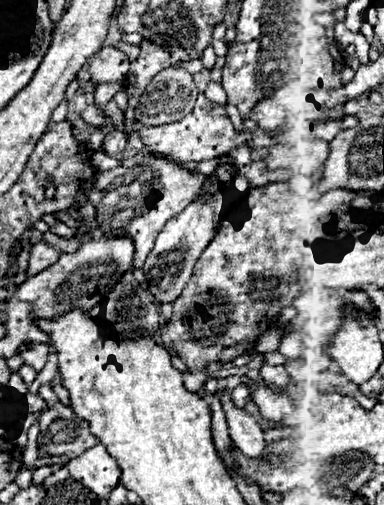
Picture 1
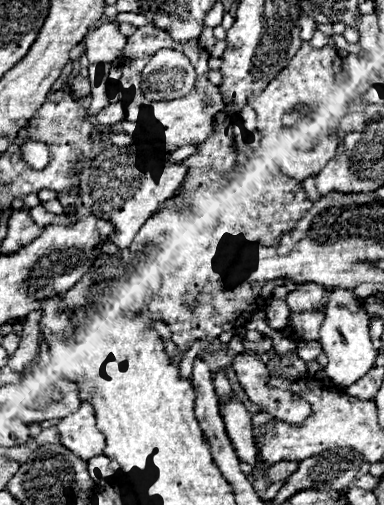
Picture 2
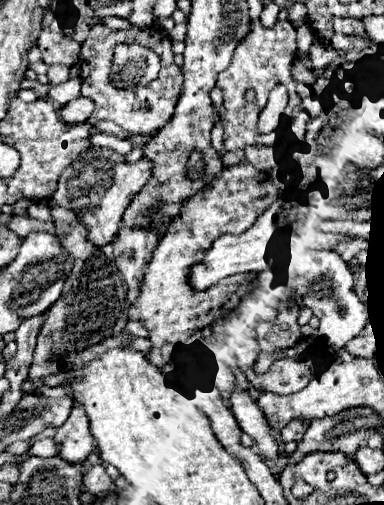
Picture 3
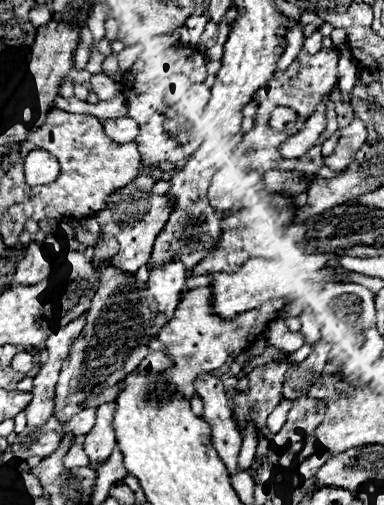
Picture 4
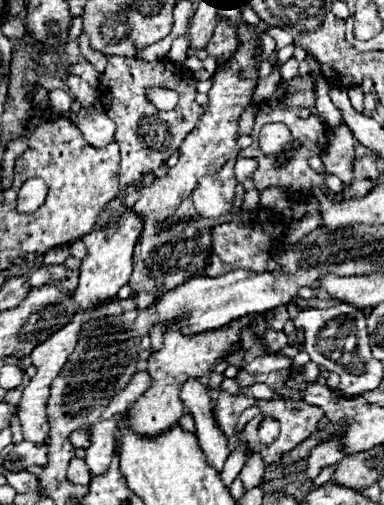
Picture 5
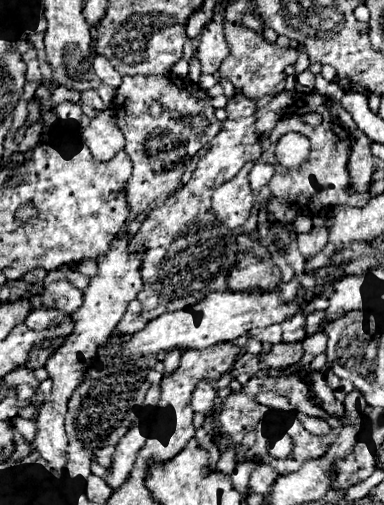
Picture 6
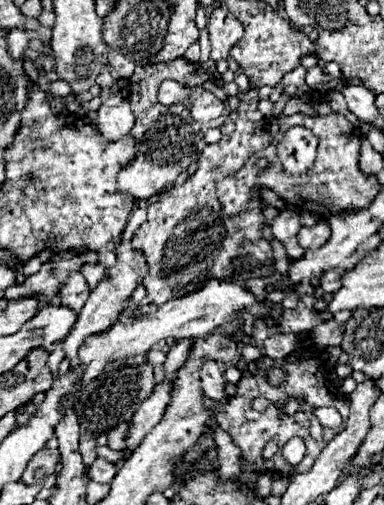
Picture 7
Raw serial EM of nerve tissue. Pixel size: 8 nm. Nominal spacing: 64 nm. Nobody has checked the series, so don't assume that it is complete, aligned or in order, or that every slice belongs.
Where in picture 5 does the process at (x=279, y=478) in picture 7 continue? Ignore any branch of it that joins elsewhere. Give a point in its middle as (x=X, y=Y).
(x=254, y=471)

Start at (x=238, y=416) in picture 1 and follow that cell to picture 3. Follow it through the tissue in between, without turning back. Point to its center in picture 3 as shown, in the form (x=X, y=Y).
(x=251, y=419)

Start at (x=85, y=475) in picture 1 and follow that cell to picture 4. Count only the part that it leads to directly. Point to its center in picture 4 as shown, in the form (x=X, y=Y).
(x=99, y=444)

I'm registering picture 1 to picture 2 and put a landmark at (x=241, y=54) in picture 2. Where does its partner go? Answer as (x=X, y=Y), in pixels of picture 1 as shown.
(x=242, y=68)

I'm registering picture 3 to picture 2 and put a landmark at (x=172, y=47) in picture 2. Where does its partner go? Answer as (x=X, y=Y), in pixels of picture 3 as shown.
(x=134, y=39)

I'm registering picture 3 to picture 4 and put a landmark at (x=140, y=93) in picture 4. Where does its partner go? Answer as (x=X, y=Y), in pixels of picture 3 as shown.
(x=93, y=68)

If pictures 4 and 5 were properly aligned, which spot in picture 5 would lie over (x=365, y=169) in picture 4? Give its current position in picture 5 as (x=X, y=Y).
(x=355, y=176)

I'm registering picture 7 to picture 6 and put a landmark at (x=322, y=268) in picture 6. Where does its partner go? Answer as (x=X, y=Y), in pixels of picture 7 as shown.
(x=330, y=262)

